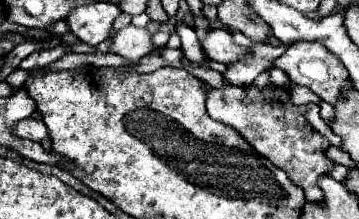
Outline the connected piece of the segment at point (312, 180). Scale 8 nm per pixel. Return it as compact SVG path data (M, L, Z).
M232 86L224 90L208 88L206 90L206 108L210 118L222 122L238 134L264 158L268 158L276 168L284 170L288 178L300 186L306 194L306 200L318 202L322 200L322 190L318 186L318 176L328 174L332 168L332 160L324 156L324 148L330 146L326 138L322 138L304 118L306 106L296 106L290 102L290 94L286 88L266 86L264 90L256 90L250 86Z

